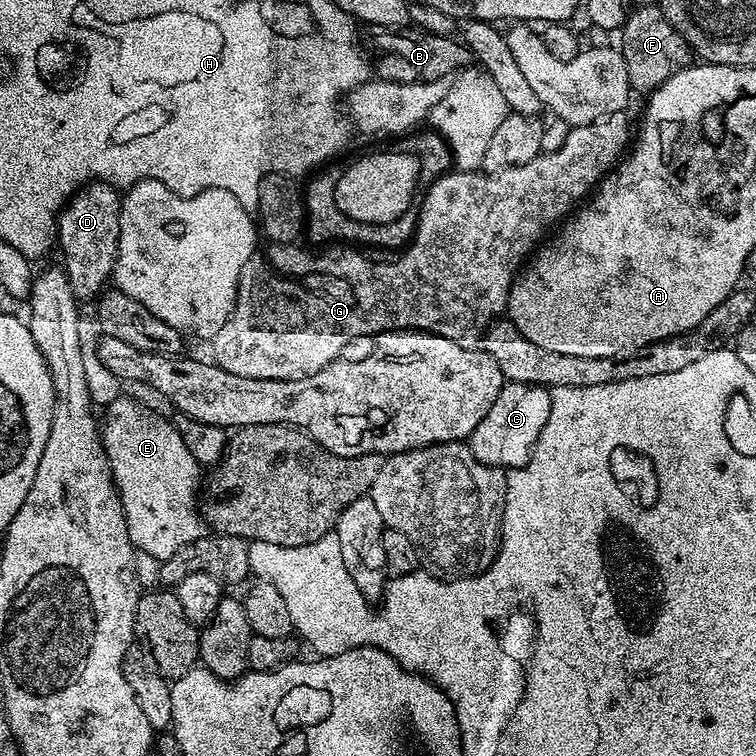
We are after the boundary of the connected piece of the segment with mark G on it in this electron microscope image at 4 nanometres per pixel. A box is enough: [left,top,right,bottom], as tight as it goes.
[210,111,632,380]

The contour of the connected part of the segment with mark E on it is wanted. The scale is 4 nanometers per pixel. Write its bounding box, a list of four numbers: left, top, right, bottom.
[102,396,206,562]

